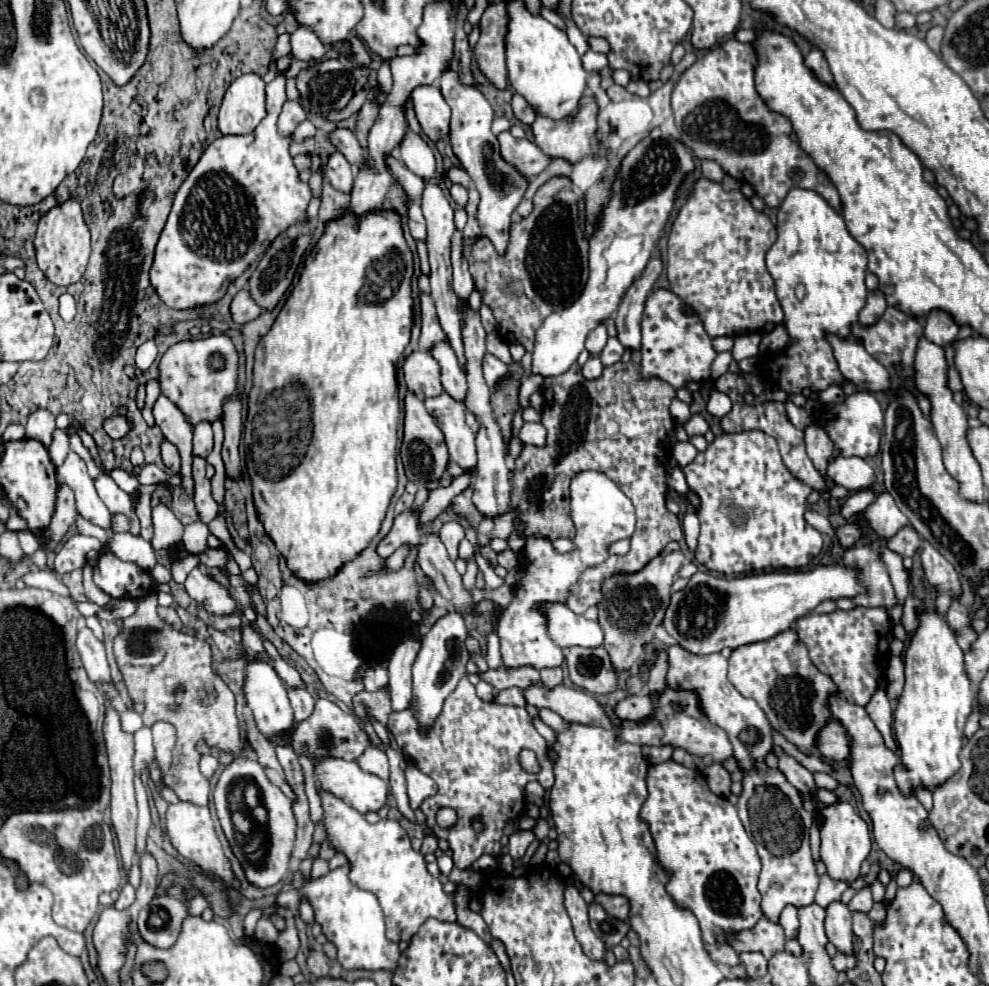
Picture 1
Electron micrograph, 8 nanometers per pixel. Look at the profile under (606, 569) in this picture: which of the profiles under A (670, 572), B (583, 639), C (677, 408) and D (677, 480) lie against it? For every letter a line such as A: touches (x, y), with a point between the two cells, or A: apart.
A: touches (622, 572)
B: touches (571, 610)
C: touches (670, 409)
D: touches (666, 480)

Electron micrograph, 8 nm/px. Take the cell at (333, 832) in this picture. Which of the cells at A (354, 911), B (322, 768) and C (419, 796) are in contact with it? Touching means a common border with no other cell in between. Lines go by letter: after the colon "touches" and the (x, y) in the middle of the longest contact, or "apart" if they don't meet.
A: touches (377, 901)
B: touches (342, 800)
C: apart

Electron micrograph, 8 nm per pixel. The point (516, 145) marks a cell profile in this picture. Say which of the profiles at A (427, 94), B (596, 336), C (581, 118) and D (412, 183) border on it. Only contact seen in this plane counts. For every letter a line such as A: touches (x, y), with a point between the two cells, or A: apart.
A: apart
B: apart
C: touches (542, 151)
D: apart

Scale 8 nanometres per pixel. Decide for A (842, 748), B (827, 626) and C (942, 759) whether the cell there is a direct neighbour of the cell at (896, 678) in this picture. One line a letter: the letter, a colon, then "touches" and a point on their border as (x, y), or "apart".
A: apart
B: touches (885, 667)
C: touches (904, 677)

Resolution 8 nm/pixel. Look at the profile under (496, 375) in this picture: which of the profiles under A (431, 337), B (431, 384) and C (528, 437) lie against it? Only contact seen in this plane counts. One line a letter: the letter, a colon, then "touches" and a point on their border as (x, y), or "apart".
A: apart
B: apart
C: apart

